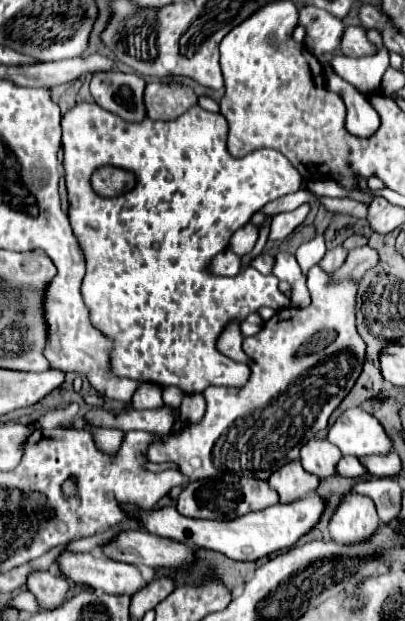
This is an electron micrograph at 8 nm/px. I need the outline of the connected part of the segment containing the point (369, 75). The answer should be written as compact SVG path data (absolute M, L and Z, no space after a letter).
M382 48L374 56L366 58L346 58L346 56L332 56L332 70L346 82L350 82L360 92L372 92L380 86L380 78L384 76L388 62L388 50Z

